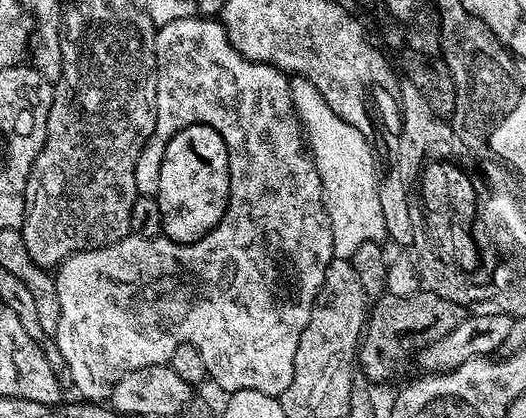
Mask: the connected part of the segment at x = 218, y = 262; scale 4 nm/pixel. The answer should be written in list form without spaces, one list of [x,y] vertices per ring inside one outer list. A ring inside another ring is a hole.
[[[194,17],[191,19],[180,19],[179,21],[171,21],[167,25],[157,28],[157,36],[155,37],[155,57],[157,58],[157,120],[155,121],[155,129],[151,133],[151,137],[147,141],[147,145],[143,145],[143,149],[139,153],[139,157],[135,163],[135,183],[138,194],[155,197],[159,189],[159,171],[162,168],[163,153],[167,149],[167,145],[171,141],[171,137],[175,137],[175,133],[179,133],[184,127],[190,127],[196,123],[205,123],[209,127],[214,127],[218,133],[223,137],[223,141],[227,145],[229,150],[229,199],[228,205],[225,207],[224,215],[220,221],[203,236],[198,242],[193,243],[176,243],[174,239],[166,239],[164,237],[158,237],[155,239],[144,239],[138,235],[130,234],[127,239],[120,239],[117,243],[112,243],[106,247],[100,247],[94,251],[80,251],[77,255],[70,255],[68,259],[64,259],[55,271],[55,278],[57,281],[57,292],[59,293],[59,325],[57,326],[57,334],[55,336],[59,349],[63,353],[65,358],[65,364],[69,366],[69,378],[72,386],[77,386],[77,391],[82,400],[85,401],[105,401],[108,400],[109,395],[113,391],[113,386],[119,381],[119,377],[123,377],[127,373],[131,373],[131,369],[143,369],[147,365],[155,365],[156,363],[168,363],[171,353],[175,350],[179,344],[191,343],[195,344],[196,348],[199,349],[199,353],[203,356],[203,363],[207,365],[208,378],[217,381],[222,387],[229,392],[243,390],[243,389],[255,389],[259,390],[260,393],[274,395],[280,397],[282,393],[287,389],[287,385],[291,385],[291,377],[295,373],[295,349],[299,349],[299,337],[303,333],[303,329],[307,325],[307,321],[311,317],[311,309],[313,308],[313,302],[315,297],[319,293],[319,289],[323,285],[323,273],[327,273],[327,265],[333,258],[333,230],[331,229],[331,221],[329,220],[329,211],[325,208],[325,190],[321,184],[321,178],[317,172],[317,167],[313,163],[313,157],[307,150],[307,140],[303,134],[303,128],[301,126],[301,120],[297,118],[297,110],[293,104],[293,98],[291,97],[291,89],[289,88],[290,76],[278,69],[278,67],[272,67],[266,63],[256,63],[251,61],[247,57],[243,57],[236,51],[231,45],[231,41],[227,37],[225,27],[216,18],[213,17]]]

